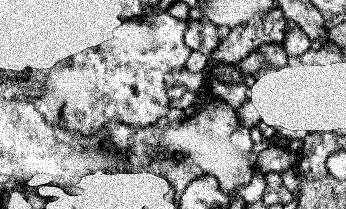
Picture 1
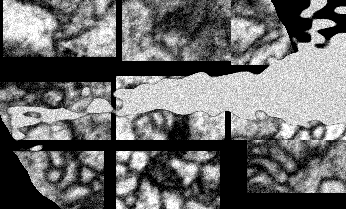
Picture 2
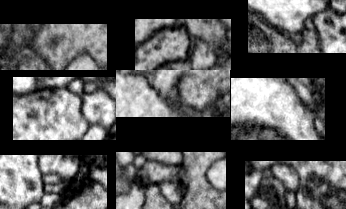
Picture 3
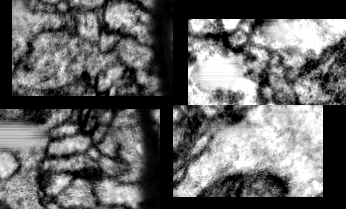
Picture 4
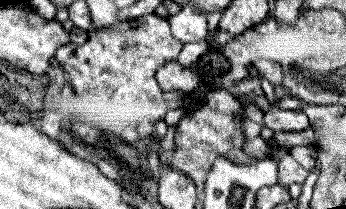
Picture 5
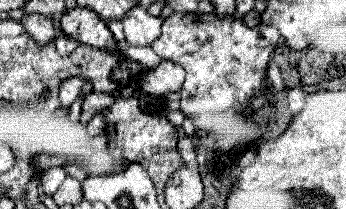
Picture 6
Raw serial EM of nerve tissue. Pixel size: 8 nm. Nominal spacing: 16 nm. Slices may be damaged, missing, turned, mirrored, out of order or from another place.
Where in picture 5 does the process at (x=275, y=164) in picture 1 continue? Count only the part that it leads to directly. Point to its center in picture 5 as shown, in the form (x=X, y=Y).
(x=292, y=140)

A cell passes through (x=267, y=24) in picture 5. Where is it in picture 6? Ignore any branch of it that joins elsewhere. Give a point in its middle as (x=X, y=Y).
(x=64, y=46)

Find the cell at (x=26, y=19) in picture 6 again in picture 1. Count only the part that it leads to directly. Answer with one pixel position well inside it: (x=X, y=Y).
(x=297, y=42)

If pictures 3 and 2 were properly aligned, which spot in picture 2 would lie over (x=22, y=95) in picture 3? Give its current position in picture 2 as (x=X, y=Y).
(x=70, y=126)

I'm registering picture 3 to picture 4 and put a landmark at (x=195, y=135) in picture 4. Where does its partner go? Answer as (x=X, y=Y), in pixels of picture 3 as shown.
(x=312, y=85)

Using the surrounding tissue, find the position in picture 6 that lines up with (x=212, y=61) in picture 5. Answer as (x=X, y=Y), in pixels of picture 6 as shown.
(x=126, y=69)

